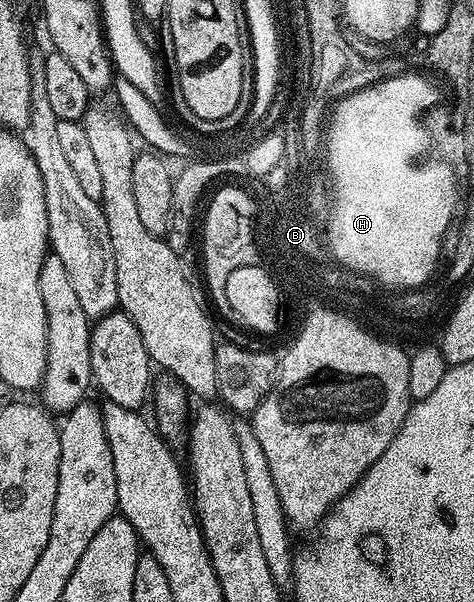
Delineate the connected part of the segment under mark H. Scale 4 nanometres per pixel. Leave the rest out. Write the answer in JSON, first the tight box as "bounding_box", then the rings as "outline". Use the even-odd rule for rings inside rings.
{"bounding_box":[325,74,457,288],"outline":[[[404,74],[401,76],[391,76],[388,80],[380,80],[377,84],[370,84],[364,91],[358,91],[353,96],[342,98],[334,105],[333,111],[329,116],[329,127],[325,132],[325,150],[331,156],[329,164],[335,171],[335,181],[338,187],[338,203],[336,204],[336,221],[331,227],[332,243],[335,251],[339,253],[340,259],[353,264],[355,267],[364,268],[364,271],[376,272],[380,279],[387,280],[388,283],[409,284],[412,288],[424,287],[424,283],[435,272],[435,267],[441,262],[441,256],[436,251],[439,243],[440,232],[443,225],[447,223],[447,218],[457,209],[457,201],[452,197],[452,178],[451,172],[442,169],[441,171],[431,172],[428,168],[412,167],[412,141],[421,138],[418,135],[415,116],[419,115],[420,109],[426,108],[435,99],[433,83],[431,80],[421,78],[417,74]]]}

